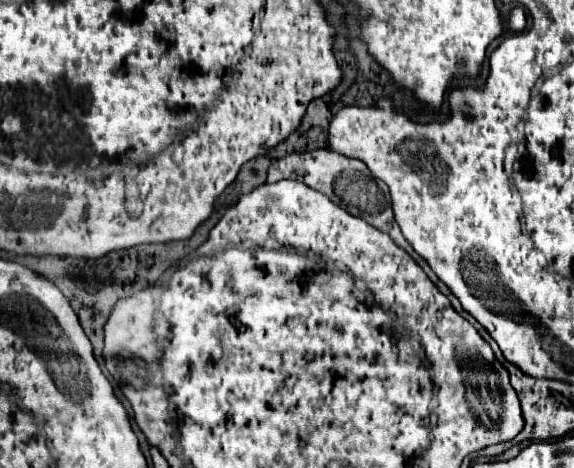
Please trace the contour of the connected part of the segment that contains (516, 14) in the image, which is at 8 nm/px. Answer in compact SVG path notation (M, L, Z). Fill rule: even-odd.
M514 7L514 9L506 15L506 19L510 21L510 29L512 29L512 31L524 31L524 27L526 27L526 13L524 13L522 7Z

